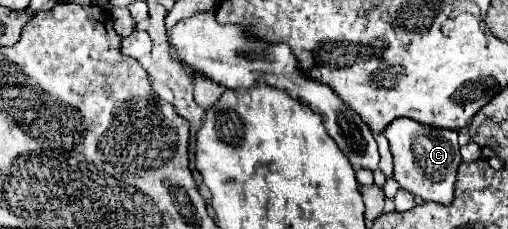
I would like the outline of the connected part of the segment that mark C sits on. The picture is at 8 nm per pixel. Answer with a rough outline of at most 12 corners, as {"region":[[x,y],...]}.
{"region":[[397,118],[383,132],[395,180],[449,204],[461,164],[457,130]]}

